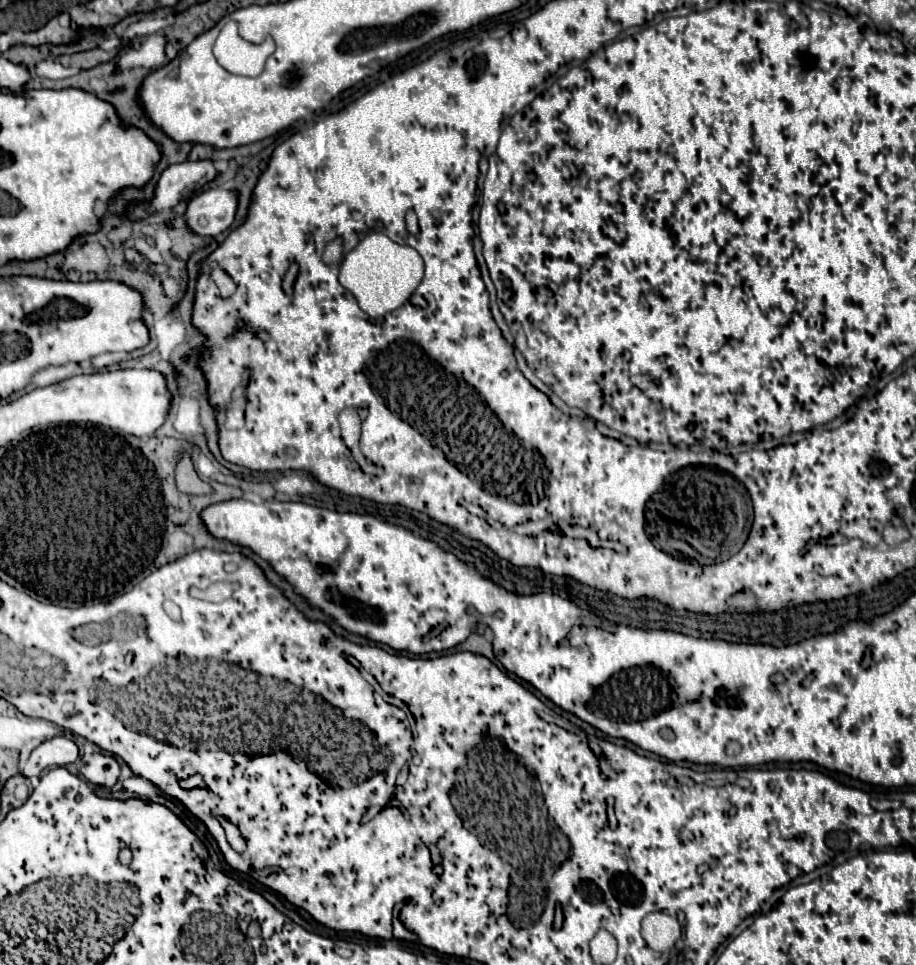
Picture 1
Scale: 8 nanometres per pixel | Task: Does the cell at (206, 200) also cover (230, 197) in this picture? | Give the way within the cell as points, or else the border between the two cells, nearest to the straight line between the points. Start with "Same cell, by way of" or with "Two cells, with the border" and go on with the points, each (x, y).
Same cell, by way of (211, 197)

